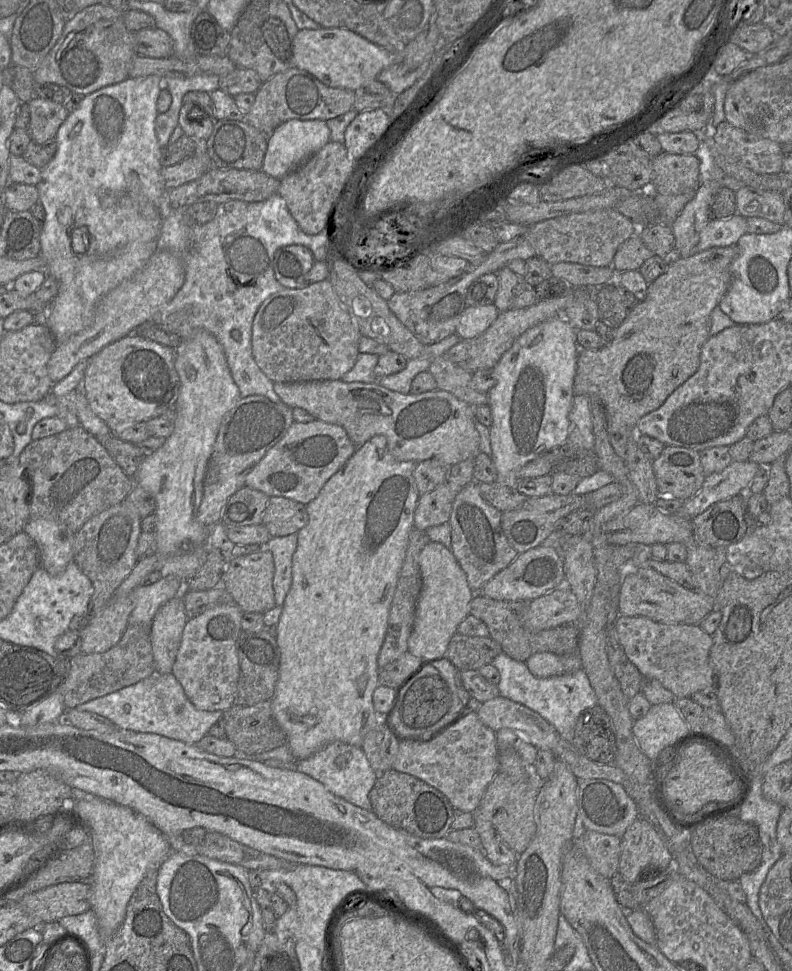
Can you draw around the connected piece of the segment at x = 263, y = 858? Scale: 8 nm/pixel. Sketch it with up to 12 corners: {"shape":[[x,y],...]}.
{"shape":[[195,827],[183,833],[197,854],[247,870],[300,865]]}

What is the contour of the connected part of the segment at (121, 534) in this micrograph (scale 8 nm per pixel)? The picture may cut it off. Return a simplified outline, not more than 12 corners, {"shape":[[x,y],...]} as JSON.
{"shape":[[125,500],[76,533],[74,560],[103,608],[138,557],[141,517]]}

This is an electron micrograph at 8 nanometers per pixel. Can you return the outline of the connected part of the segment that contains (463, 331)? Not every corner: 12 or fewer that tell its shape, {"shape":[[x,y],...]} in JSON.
{"shape":[[494,304],[466,307],[456,334],[475,339],[497,319]]}

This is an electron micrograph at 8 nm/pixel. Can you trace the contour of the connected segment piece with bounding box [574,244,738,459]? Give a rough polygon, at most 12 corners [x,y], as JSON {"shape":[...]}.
{"shape":[[737,244],[671,257],[574,394],[625,459],[698,369]]}

